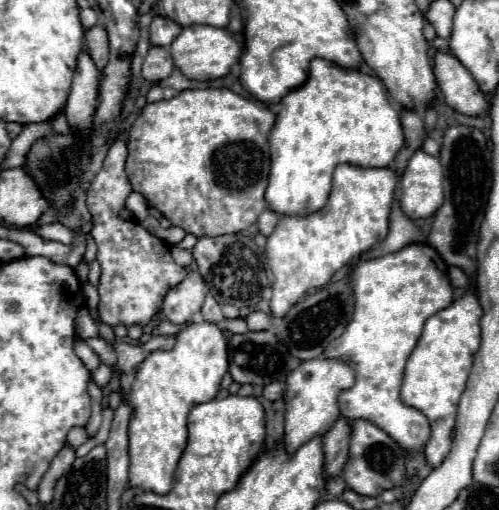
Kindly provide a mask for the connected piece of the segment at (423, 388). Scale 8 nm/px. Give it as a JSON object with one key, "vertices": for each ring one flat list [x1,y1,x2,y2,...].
{"vertices":[[468,290,462,298,452,302,448,308,430,316,424,324,424,332,408,358,404,382,402,382,402,402,418,408,430,420,432,436,424,446,424,454,432,466,442,464,452,446,454,418,458,410,460,396,466,388,466,380,472,368,472,358,480,346,480,318,482,306,474,290]]}

